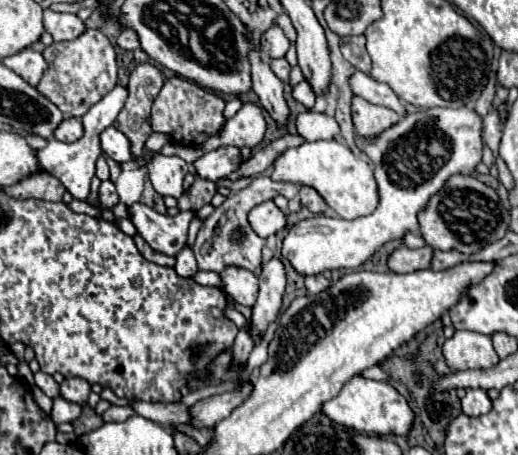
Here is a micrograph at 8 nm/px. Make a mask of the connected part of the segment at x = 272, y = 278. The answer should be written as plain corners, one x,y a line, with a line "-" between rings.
270,259
264,263
260,273
260,293
252,307
252,319
246,331
252,335
258,345
272,321
278,319
282,307
282,295
286,287
284,265
280,259

